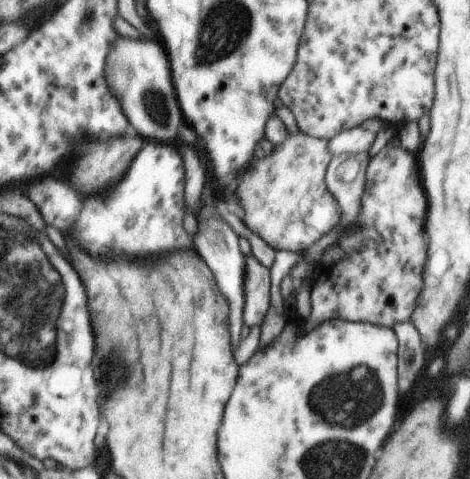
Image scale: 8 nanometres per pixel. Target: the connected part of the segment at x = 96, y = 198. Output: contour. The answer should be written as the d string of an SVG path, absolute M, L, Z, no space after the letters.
M146 140L146 148L140 152L138 160L134 160L128 176L112 190L104 194L94 194L90 198L84 198L78 190L74 190L68 182L58 180L56 176L42 178L38 182L32 182L28 186L28 196L40 206L40 212L44 220L50 226L56 226L64 232L74 230L76 236L80 238L82 246L88 248L96 256L106 256L114 258L116 254L130 254L130 256L152 256L158 252L172 252L178 246L180 248L196 248L194 240L184 228L184 218L186 218L186 164L184 156L180 154L178 146L172 144L162 144L156 140Z

